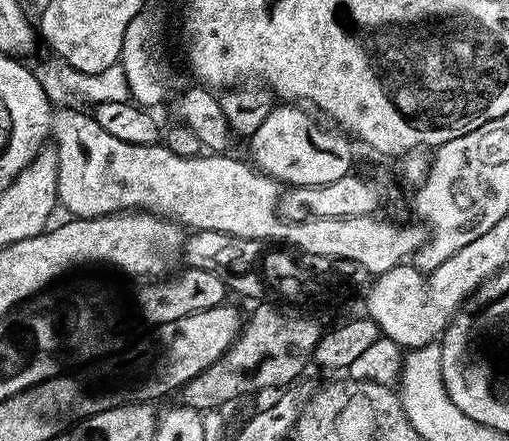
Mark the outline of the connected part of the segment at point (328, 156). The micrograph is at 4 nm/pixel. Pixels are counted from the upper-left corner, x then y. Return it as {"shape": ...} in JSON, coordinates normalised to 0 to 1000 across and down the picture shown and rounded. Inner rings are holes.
{"shape":[[[585,236],[540,238],[527,272],[489,306],[489,365],[528,404],[570,426],[652,417],[652,408],[668,408],[668,399],[690,392],[697,324],[666,288],[623,277],[615,263],[607,247]]]}

